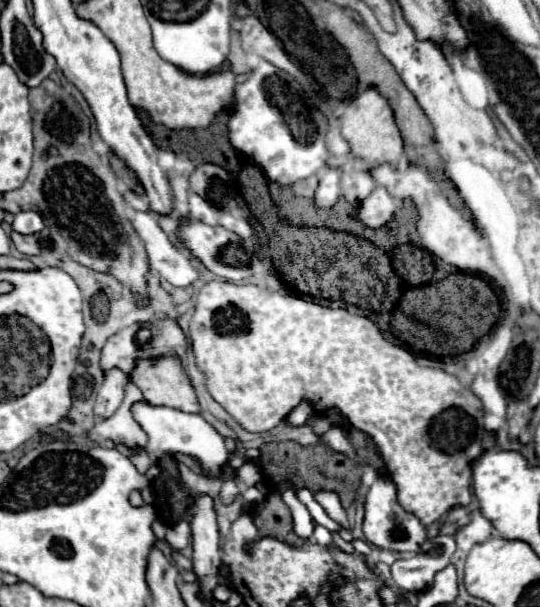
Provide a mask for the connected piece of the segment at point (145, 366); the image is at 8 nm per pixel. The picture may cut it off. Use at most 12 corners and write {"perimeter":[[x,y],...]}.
{"perimeter":[[171,358],[137,362],[129,380],[153,406],[199,412],[195,390]]}

